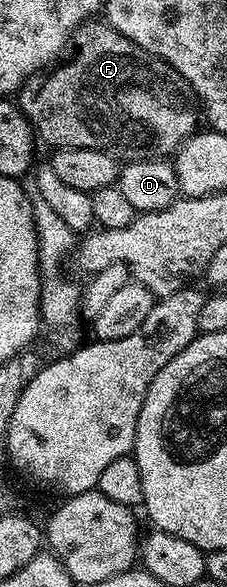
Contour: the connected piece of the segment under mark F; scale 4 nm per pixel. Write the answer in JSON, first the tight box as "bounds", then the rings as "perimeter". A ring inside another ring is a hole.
{"bounds":[16,21,200,161],"perimeter":[[[87,21],[78,26],[74,30],[72,36],[72,51],[74,47],[74,56],[67,61],[63,67],[55,66],[49,72],[50,76],[43,81],[38,87],[38,79],[31,77],[18,88],[16,92],[16,106],[31,127],[34,129],[35,136],[39,140],[42,139],[50,146],[50,149],[60,147],[75,147],[76,149],[96,149],[100,153],[108,153],[113,159],[119,161],[133,161],[136,159],[166,159],[173,156],[174,152],[181,147],[183,141],[189,139],[191,135],[199,130],[200,124],[200,107],[196,102],[196,96],[193,89],[184,81],[184,77],[178,71],[173,71],[163,59],[156,58],[155,55],[149,55],[144,49],[140,49],[140,45],[136,45],[132,41],[128,41],[128,37],[124,37],[116,29],[112,29],[109,23],[105,21]]]}

